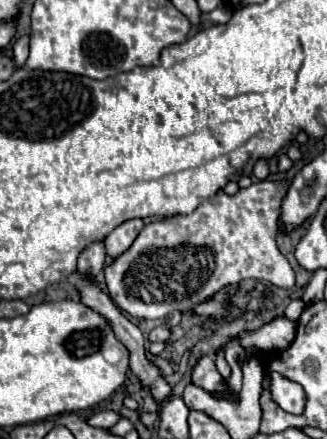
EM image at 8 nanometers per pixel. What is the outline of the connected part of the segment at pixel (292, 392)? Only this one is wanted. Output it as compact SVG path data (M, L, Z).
M271 376L271 392L273 392L273 400L277 400L277 404L287 412L293 412L293 414L303 412L305 392L299 384L293 384L283 376Z

